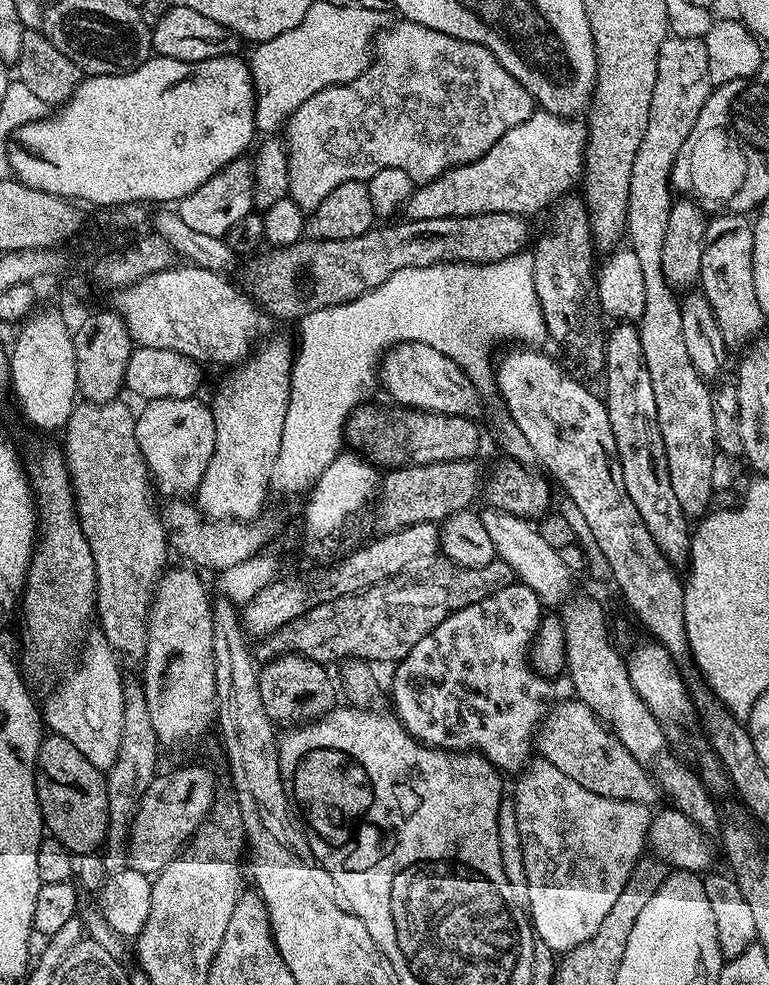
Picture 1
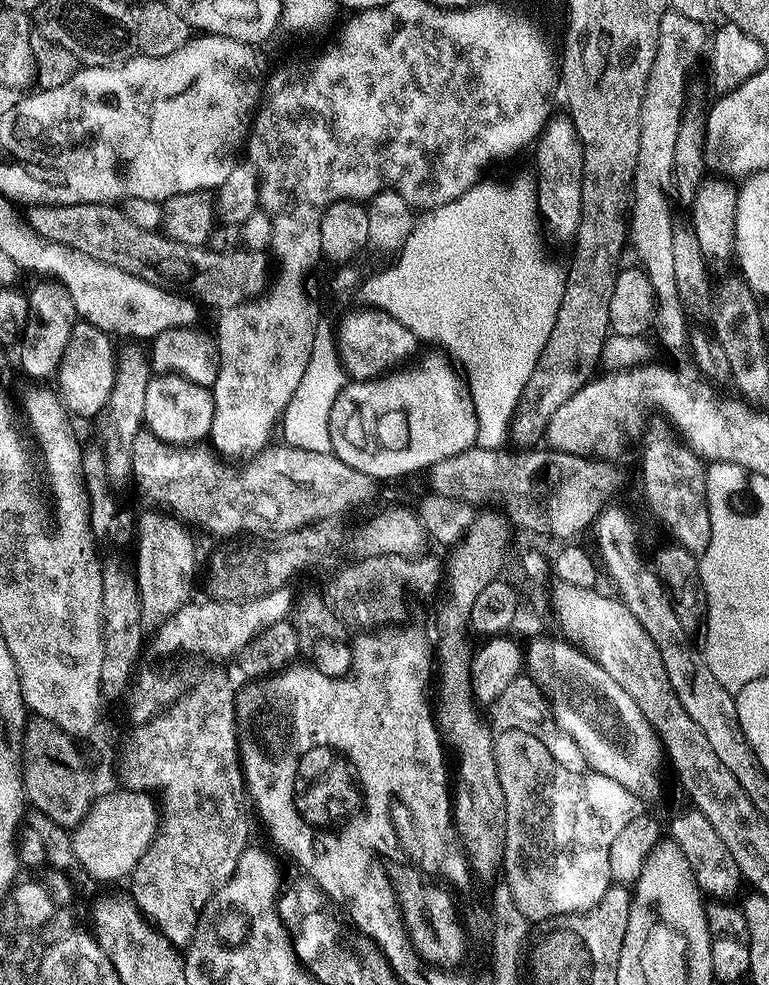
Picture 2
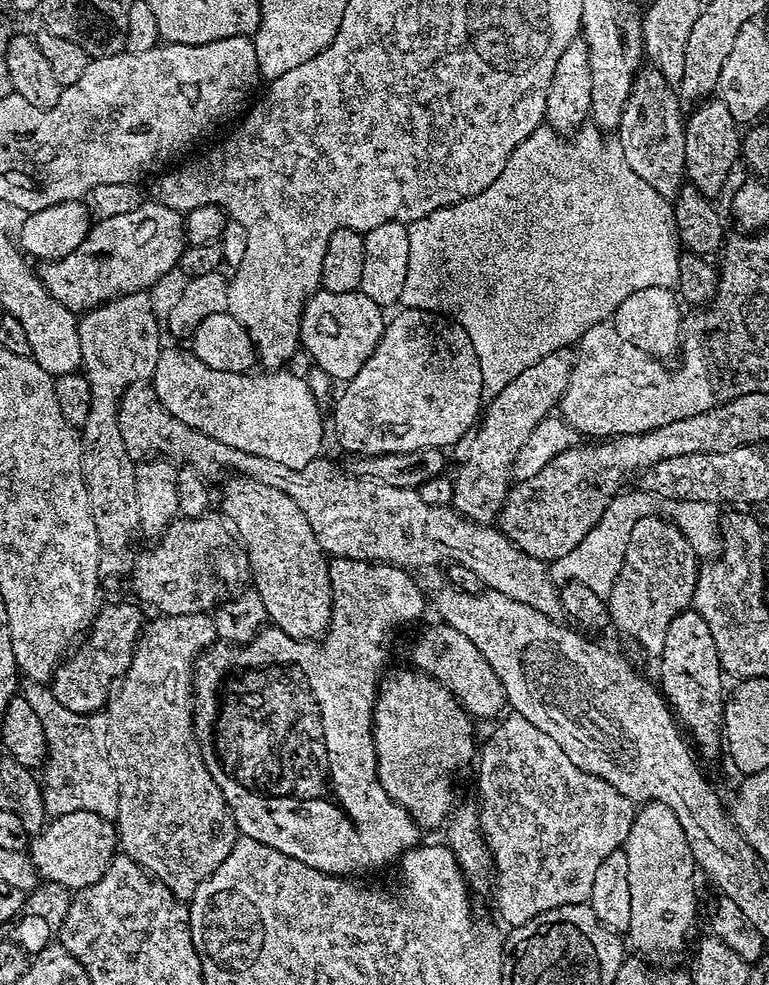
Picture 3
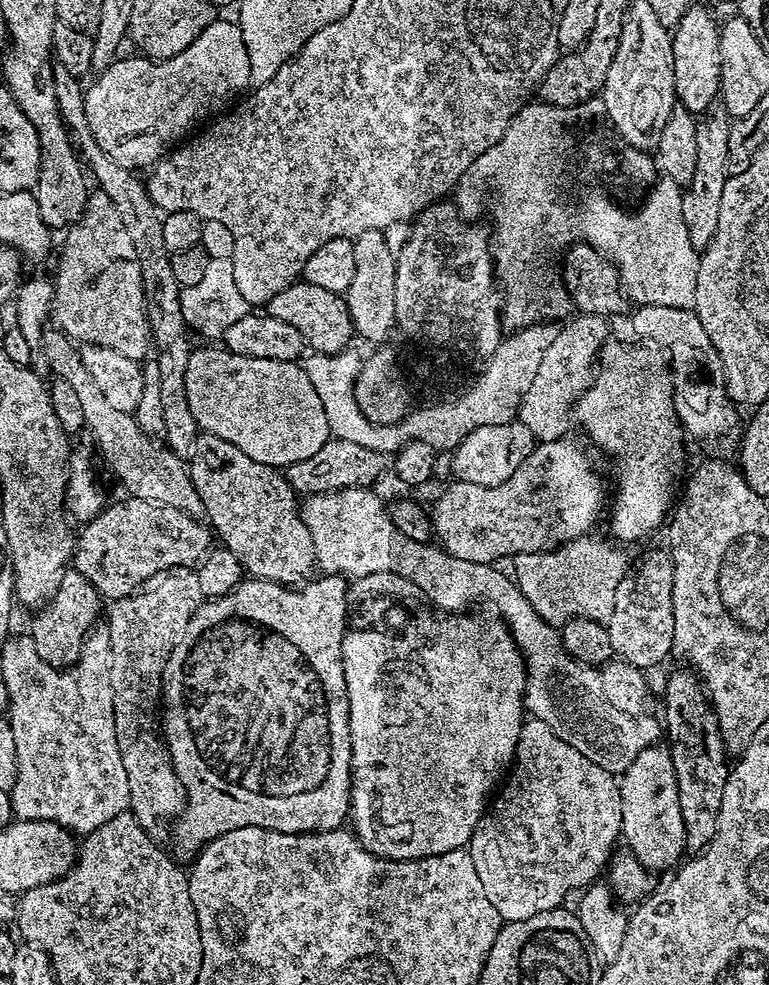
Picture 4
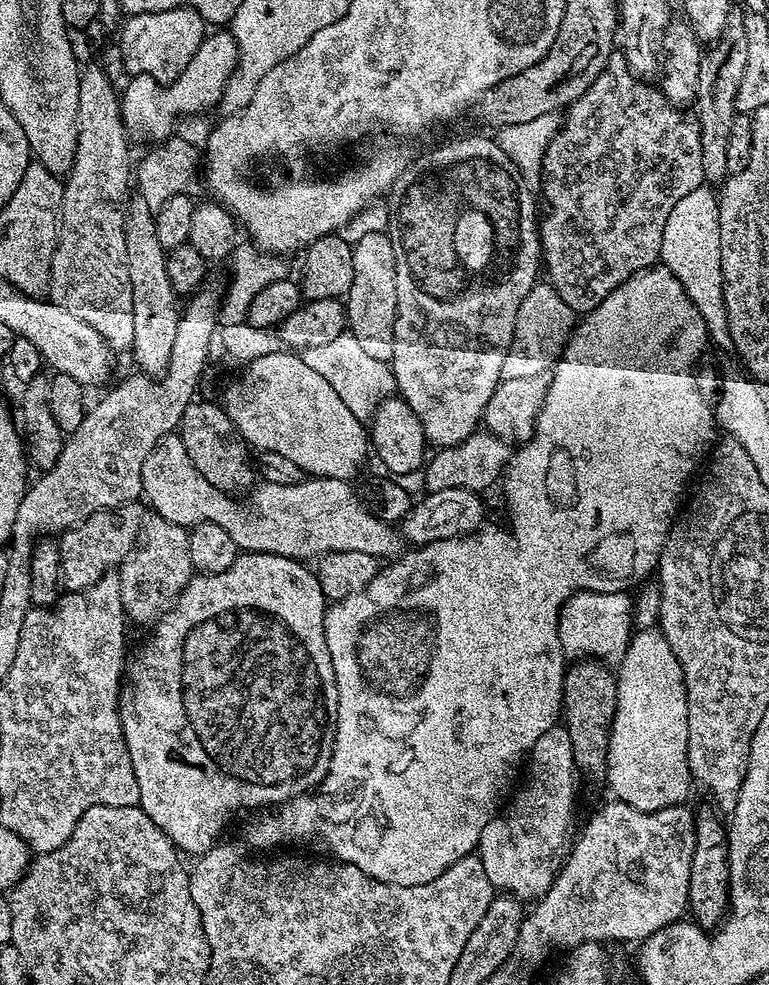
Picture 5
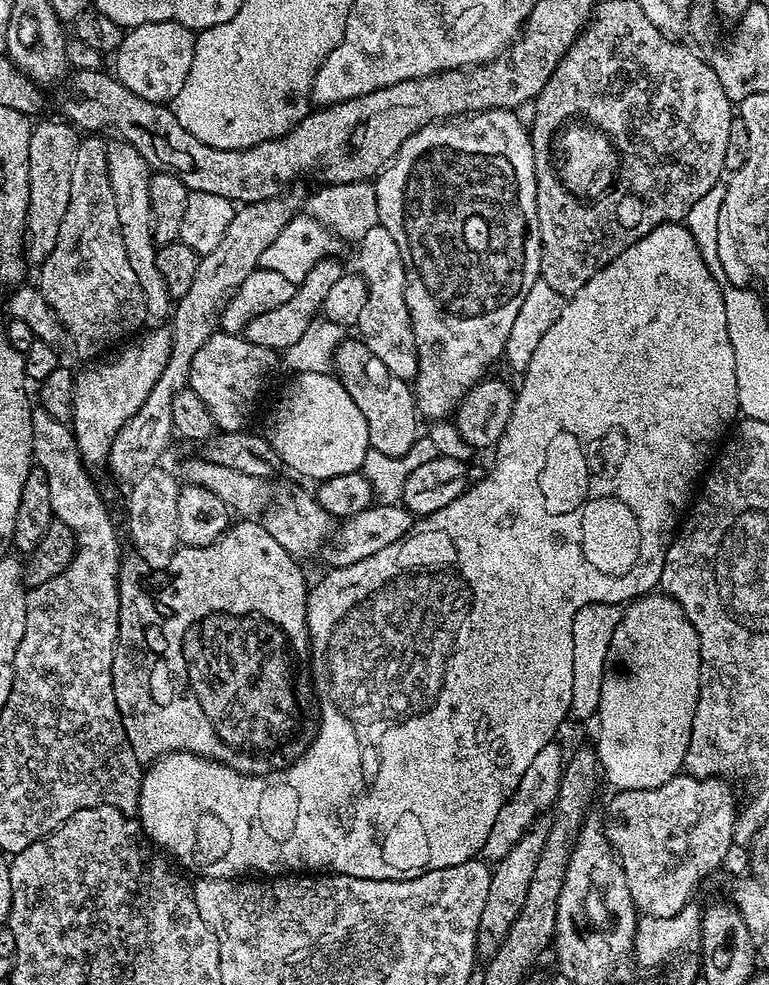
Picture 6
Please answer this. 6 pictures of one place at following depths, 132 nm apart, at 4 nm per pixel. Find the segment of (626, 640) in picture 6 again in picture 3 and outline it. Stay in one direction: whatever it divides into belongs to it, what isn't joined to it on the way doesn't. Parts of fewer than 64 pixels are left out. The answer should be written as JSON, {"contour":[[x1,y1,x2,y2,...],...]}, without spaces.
{"contour":[[644,802,633,815,630,834,624,851,628,858,630,878,630,925,644,940,649,940,660,952,676,952,688,940,688,931,696,920,696,892,692,889,692,875,697,875,698,865,692,859,686,834,670,806]]}

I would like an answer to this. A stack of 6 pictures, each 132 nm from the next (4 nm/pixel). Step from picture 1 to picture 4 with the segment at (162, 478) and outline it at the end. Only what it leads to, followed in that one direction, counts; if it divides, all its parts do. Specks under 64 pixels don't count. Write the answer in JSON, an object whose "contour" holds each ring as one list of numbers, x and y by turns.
{"contour":[[224,346,197,347,186,366,185,388,198,428,234,442,254,462,273,466,298,463,317,454,330,439,318,391,299,363,239,356]]}

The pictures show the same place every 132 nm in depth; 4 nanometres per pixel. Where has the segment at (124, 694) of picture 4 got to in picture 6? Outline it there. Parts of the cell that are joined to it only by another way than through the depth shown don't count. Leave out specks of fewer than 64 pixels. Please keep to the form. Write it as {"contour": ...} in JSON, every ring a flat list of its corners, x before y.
{"contour":[[161,466,144,469,131,481,128,492,128,532,136,552,152,568,167,569,180,544,178,538,178,494,181,485]]}

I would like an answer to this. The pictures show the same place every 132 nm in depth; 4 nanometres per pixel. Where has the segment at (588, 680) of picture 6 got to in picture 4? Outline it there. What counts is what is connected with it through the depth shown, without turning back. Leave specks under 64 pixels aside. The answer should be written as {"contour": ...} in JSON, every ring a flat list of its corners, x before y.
{"contour":[[581,538,570,540,551,552,527,552,513,556,510,564,516,571,516,587,550,625,563,626,574,619,607,622,610,614,614,614,614,594,618,594,618,586,630,568,627,554,615,548,620,546,612,544,604,540,591,543,588,538]]}

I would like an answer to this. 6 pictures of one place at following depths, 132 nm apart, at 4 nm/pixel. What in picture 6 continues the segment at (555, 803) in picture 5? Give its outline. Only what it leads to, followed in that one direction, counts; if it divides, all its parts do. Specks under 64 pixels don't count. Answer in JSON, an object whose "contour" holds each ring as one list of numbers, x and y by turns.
{"contour":[[553,742,542,746,542,750,538,750,538,754,534,754,534,762,530,762,526,774,520,779,520,785,508,797,502,810,498,810,498,818,494,818,494,826,490,826,490,834,482,849,485,861,497,862,503,859,526,834,531,824,555,805,566,763,566,752,563,752,558,744]]}

